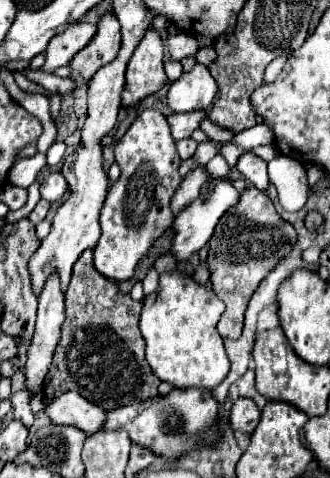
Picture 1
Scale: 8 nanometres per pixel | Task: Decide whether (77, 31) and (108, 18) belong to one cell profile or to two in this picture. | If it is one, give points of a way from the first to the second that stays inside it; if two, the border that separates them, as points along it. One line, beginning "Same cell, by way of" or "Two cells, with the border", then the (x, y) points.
Two cells, with the border (69, 65), (73, 57), (82, 48), (85, 48), (94, 37), (97, 30), (95, 24)

